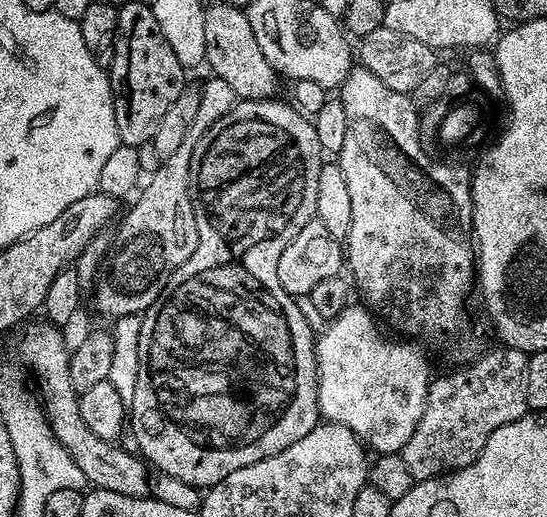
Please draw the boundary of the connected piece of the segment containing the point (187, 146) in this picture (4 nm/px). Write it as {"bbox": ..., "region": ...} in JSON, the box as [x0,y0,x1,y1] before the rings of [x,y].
{"bbox":[92,77,236,315],"region":[[[213,77],[207,79],[206,84],[201,84],[200,106],[180,149],[157,164],[159,167],[155,169],[154,176],[151,179],[149,176],[137,192],[130,212],[121,216],[122,224],[117,224],[110,254],[92,286],[94,307],[102,315],[142,315],[158,300],[171,273],[180,269],[180,265],[184,265],[184,261],[188,261],[196,249],[198,234],[190,173],[192,153],[202,134],[212,129],[212,125],[216,125],[224,113],[233,109],[236,102],[228,81]]]}

